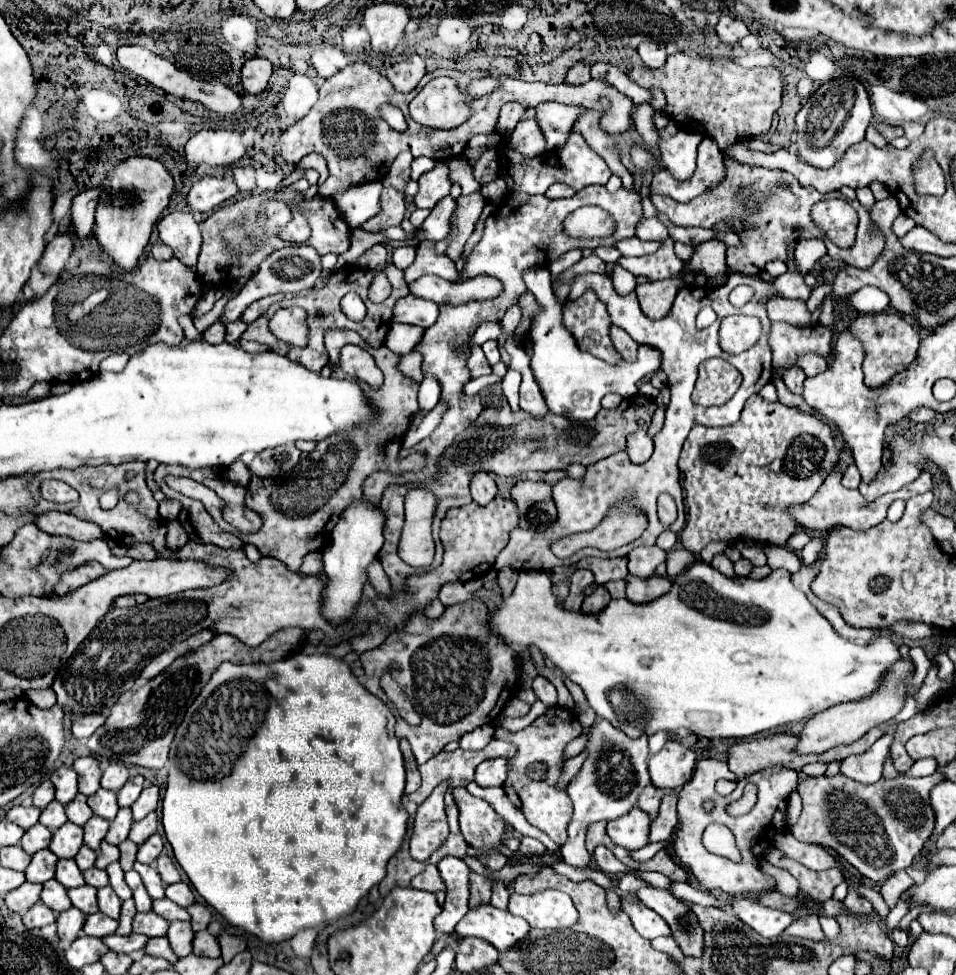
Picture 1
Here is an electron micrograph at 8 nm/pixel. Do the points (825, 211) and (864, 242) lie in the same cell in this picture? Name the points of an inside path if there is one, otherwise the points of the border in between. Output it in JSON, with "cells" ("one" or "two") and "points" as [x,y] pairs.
{"cells":"two","points":[[826,238],[837,244],[839,248],[845,248],[846,250],[852,248],[856,243],[859,216],[850,201]]}

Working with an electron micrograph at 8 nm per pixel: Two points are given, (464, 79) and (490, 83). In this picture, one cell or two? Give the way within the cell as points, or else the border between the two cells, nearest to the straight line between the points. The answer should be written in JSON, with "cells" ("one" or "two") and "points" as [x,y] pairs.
{"cells":"two","points":[[467,93],[467,89],[474,80],[485,77],[495,77]]}

